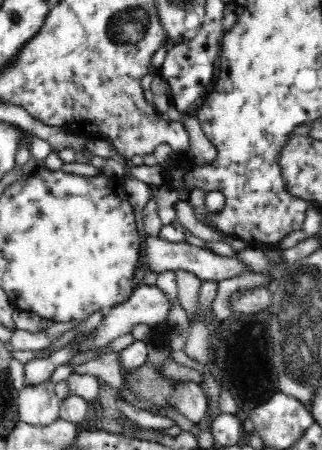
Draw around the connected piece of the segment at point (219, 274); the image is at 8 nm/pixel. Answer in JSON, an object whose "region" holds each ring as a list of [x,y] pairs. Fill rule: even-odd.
{"region":[[[146,234],[143,240],[140,240],[138,250],[138,257],[136,258],[137,264],[136,271],[144,271],[146,274],[159,275],[166,271],[174,271],[178,274],[187,271],[193,273],[195,277],[200,278],[202,281],[220,282],[220,280],[227,280],[230,278],[240,278],[244,274],[256,274],[254,268],[243,264],[237,258],[227,258],[212,251],[190,245],[182,241],[179,242],[162,242],[157,236]]]}

